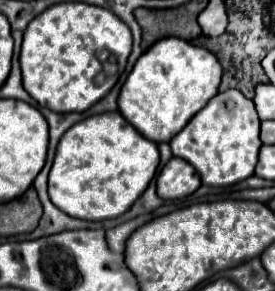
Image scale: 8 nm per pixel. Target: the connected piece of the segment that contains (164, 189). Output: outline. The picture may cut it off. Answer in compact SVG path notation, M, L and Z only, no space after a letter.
M170 158L156 178L158 196L164 200L190 196L200 186L196 170L182 158Z

